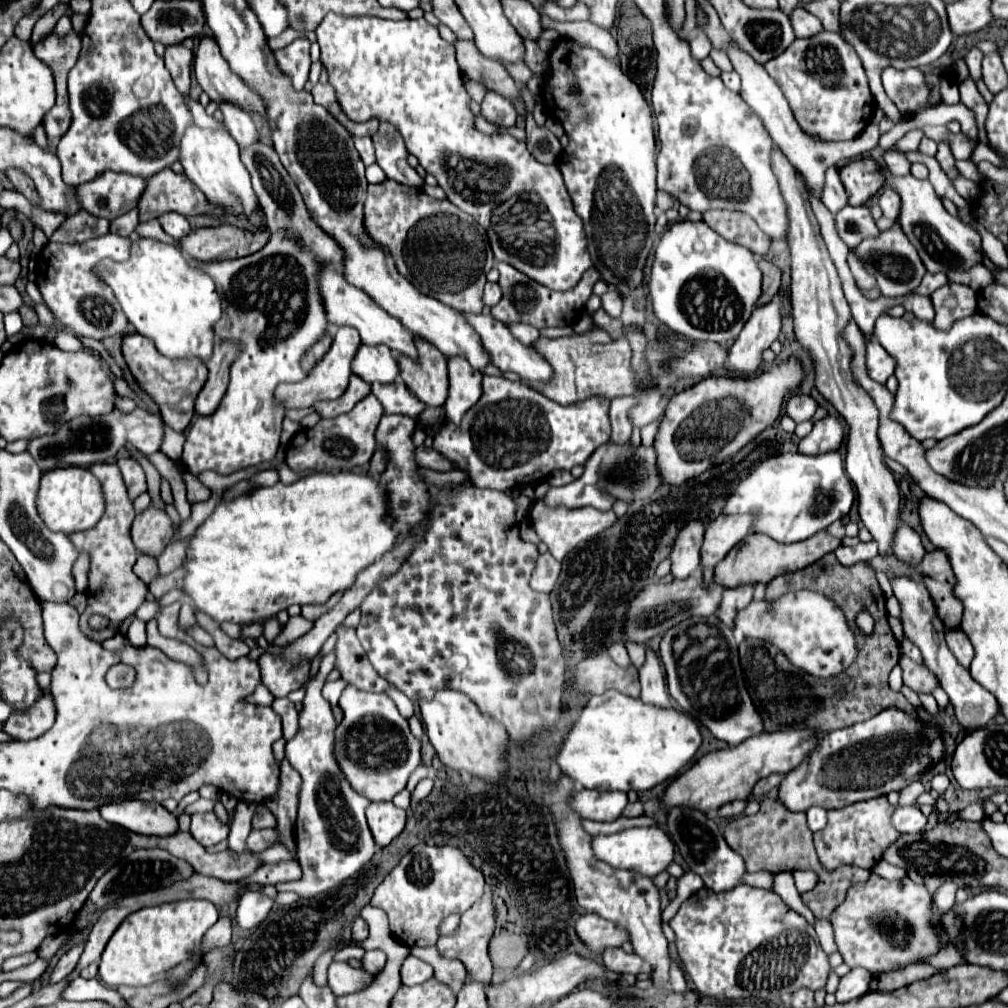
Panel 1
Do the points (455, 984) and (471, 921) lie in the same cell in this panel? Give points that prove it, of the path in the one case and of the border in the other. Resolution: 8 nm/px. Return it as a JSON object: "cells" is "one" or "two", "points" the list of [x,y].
{"cells":"two","points":[[435,947],[441,957],[462,962],[466,967],[468,976]]}

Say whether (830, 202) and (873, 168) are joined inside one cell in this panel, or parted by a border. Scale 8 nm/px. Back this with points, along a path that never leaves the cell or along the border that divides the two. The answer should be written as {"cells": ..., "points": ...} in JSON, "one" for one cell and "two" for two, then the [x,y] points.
{"cells":"two","points":[[839,169],[839,177],[842,181],[842,184],[844,185],[847,194],[848,205]]}

